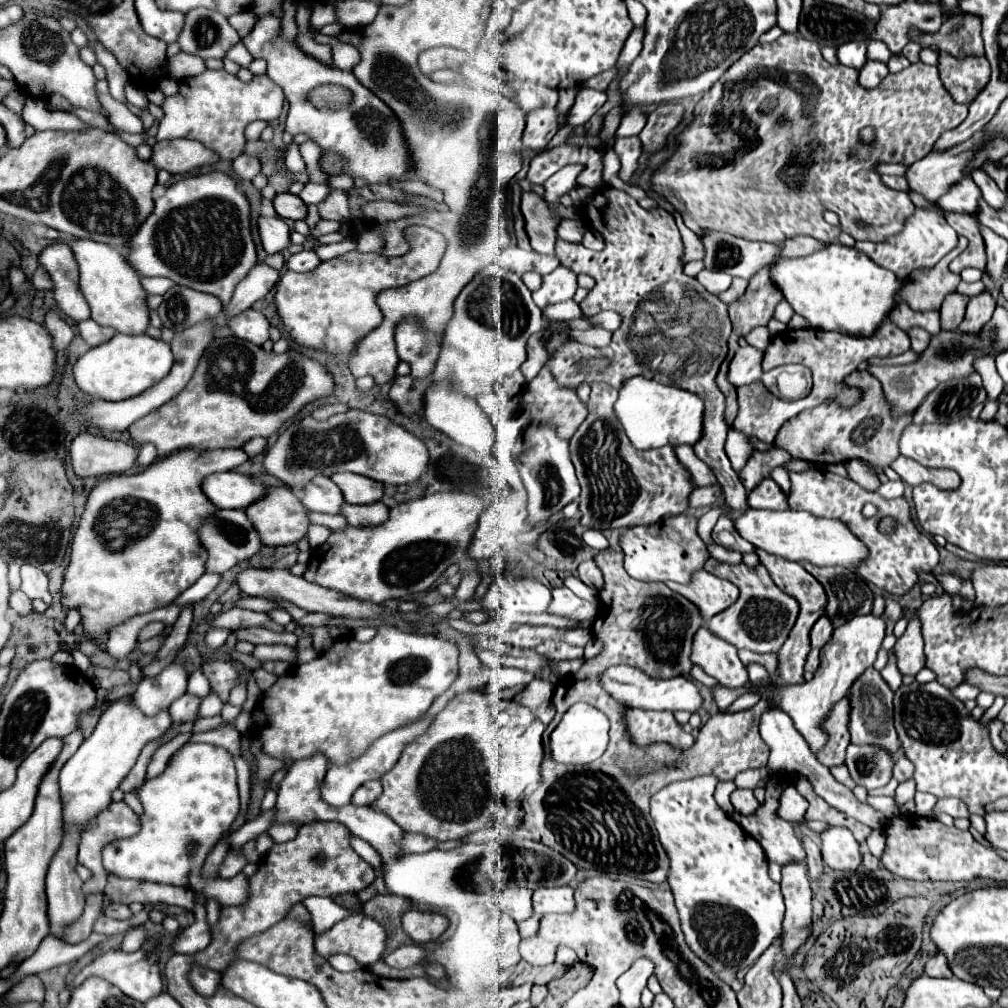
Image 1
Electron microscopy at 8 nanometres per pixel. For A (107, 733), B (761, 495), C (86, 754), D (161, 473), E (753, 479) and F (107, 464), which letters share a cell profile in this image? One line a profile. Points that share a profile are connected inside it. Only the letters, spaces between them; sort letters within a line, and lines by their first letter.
A C
B
D
E
F

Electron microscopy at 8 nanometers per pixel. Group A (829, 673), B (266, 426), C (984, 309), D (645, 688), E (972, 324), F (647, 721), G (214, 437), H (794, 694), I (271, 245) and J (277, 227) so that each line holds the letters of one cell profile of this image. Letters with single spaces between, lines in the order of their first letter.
A H
B G
C E
D
F
I J

